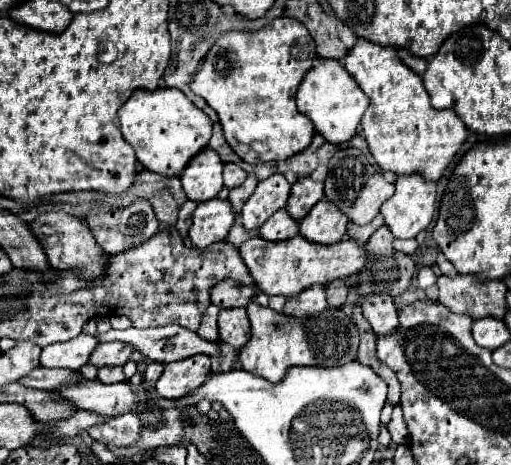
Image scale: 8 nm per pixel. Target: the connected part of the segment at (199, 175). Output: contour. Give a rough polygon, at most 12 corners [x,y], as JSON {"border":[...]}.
{"border":[[212,149],[200,151],[182,173],[192,201],[222,191],[224,163]]}

